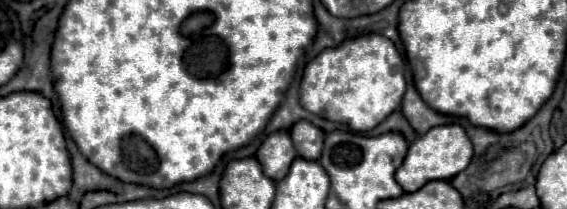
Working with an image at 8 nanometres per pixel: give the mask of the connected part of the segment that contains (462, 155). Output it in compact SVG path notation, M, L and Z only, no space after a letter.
M445 124L435 126L427 134L419 136L411 146L403 160L403 166L395 172L397 182L403 186L405 192L415 192L419 186L431 180L451 180L455 174L465 170L473 158L473 146L463 126L459 124Z

